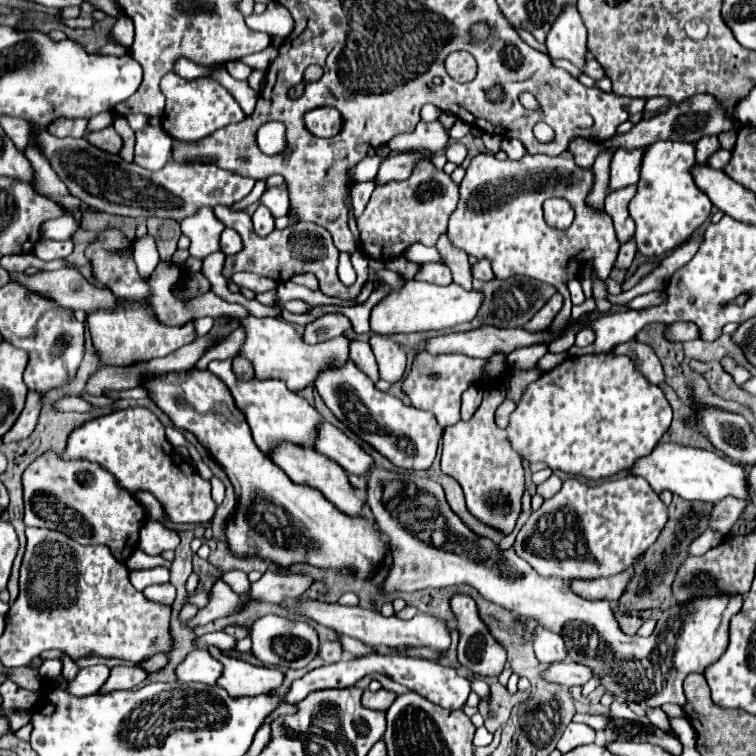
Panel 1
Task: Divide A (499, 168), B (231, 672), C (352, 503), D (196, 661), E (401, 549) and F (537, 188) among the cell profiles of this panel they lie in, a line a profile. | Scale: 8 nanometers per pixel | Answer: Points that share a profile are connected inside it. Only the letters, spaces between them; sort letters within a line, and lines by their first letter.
A F
B
C
D
E

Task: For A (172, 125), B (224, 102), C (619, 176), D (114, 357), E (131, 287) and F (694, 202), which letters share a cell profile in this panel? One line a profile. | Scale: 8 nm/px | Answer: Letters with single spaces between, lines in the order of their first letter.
A B
C
D E
F

